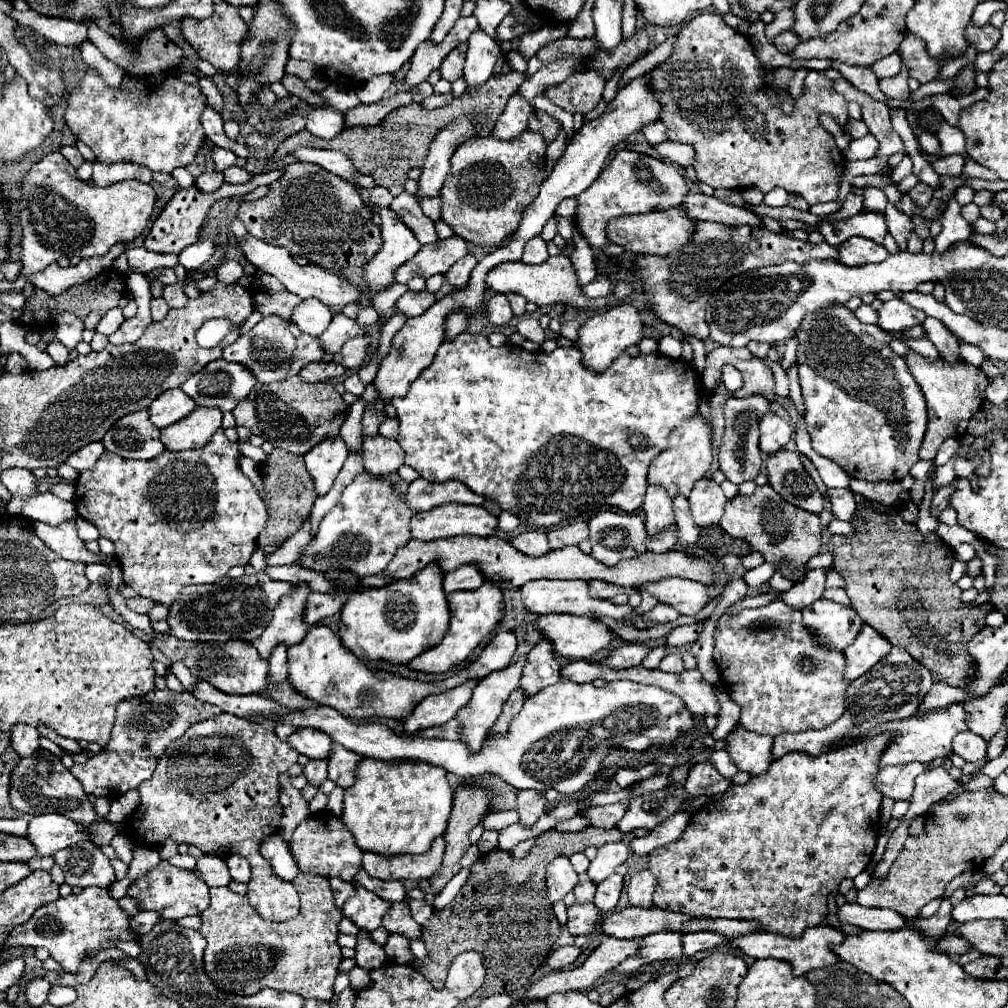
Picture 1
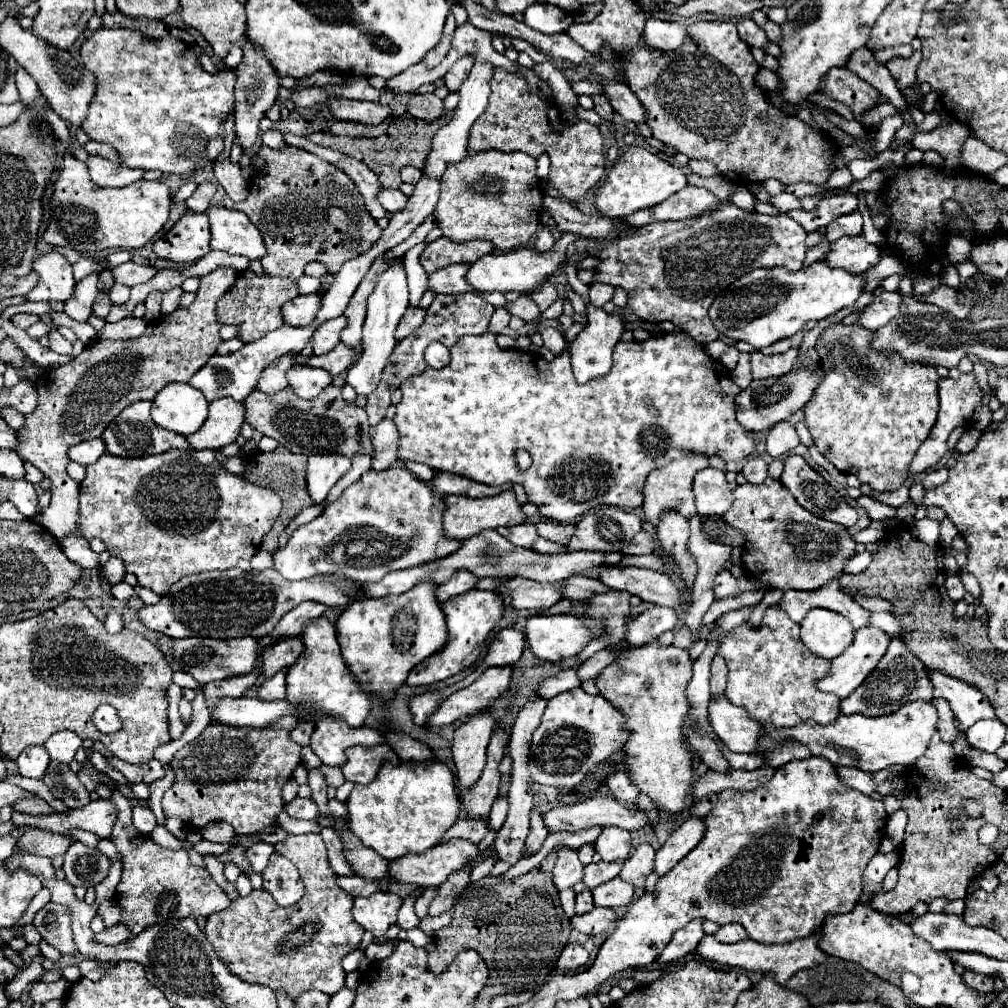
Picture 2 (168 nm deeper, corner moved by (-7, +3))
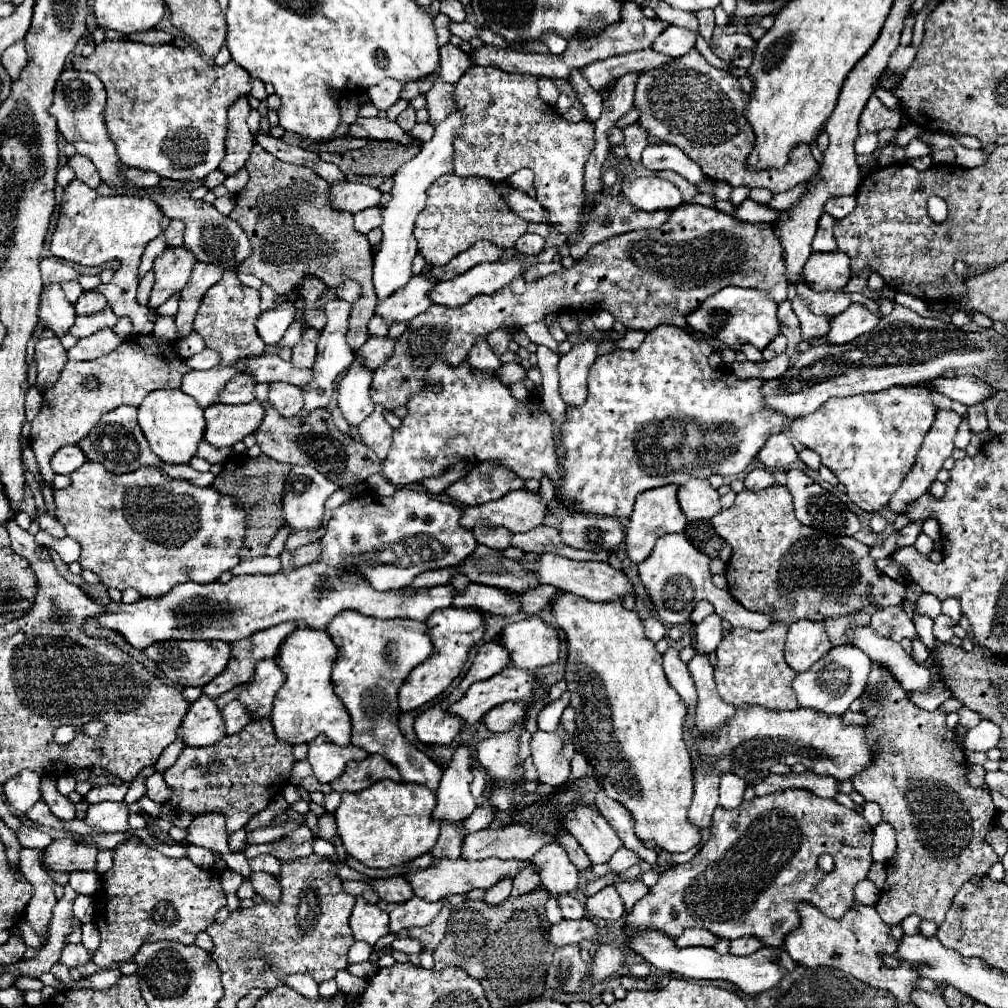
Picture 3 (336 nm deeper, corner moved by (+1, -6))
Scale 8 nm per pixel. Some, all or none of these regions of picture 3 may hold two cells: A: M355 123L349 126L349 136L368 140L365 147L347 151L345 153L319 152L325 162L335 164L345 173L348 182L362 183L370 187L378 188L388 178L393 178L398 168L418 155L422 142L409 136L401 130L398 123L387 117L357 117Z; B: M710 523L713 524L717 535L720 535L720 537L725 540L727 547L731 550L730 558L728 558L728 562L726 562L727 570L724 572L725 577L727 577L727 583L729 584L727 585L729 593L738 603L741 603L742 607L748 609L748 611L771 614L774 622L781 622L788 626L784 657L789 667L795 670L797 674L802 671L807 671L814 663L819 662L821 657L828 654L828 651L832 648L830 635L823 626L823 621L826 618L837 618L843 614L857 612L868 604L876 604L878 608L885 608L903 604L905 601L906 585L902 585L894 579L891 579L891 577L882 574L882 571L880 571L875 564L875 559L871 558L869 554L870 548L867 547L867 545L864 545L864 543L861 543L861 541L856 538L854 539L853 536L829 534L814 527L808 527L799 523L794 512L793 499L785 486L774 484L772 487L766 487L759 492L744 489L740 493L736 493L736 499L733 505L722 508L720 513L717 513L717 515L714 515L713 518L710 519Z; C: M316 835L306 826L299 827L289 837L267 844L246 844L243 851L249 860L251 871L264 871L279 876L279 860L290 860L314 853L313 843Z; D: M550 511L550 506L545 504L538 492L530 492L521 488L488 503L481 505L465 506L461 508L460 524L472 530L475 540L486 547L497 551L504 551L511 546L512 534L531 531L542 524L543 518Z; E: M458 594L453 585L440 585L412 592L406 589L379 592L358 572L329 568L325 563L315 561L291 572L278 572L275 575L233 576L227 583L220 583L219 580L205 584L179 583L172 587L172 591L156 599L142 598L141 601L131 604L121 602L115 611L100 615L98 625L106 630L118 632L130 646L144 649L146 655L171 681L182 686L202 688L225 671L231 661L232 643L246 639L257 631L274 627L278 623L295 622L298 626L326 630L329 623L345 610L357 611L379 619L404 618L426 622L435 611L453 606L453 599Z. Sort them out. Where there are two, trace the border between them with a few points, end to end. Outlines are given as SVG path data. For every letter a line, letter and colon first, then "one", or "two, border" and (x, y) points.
A: two, border (368, 140), (392, 140), (403, 144), (409, 144), (414, 141)
B: two, border (822, 622), (814, 621), (810, 618), (799, 618), (788, 626)
C: two, border (249, 860), (262, 853), (268, 853), (278, 860)
D: two, border (472, 530), (478, 523), (481, 523), (488, 526), (504, 526), (511, 534)
E: two, border (230, 644), (219, 639), (171, 639), (154, 642), (144, 649)

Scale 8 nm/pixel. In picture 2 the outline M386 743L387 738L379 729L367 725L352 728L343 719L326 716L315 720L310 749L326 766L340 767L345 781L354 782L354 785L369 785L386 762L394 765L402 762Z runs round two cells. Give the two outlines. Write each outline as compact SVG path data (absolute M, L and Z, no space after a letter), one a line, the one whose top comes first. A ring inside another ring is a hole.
M326 716L315 720L314 732L310 738L310 749L326 766L340 767L342 764L345 764L346 750L348 748L358 745L364 746L364 748L371 748L383 743L387 743L387 738L379 729L374 729L367 725L362 725L360 728L352 728L343 719Z
M377 744L371 748L358 745L346 750L346 761L340 768L345 781L354 782L354 785L369 785L386 762L394 765L402 762L388 744Z

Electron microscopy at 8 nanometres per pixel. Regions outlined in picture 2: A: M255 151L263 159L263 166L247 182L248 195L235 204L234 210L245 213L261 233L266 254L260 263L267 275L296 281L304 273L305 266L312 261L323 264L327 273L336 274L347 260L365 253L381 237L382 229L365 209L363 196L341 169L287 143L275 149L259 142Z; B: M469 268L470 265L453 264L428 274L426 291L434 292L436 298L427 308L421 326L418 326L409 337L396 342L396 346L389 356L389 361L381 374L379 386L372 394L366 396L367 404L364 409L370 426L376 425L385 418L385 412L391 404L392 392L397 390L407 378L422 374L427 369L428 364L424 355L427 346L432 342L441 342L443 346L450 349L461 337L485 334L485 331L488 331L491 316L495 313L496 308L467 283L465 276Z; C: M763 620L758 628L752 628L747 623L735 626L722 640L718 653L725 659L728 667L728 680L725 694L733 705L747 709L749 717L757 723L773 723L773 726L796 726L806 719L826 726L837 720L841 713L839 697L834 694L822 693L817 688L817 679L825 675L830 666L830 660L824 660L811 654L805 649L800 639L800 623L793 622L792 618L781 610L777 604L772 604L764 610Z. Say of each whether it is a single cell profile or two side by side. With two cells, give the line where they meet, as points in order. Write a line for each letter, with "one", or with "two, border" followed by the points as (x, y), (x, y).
A: one
B: two, border (475, 291), (438, 293), (436, 295)
C: one

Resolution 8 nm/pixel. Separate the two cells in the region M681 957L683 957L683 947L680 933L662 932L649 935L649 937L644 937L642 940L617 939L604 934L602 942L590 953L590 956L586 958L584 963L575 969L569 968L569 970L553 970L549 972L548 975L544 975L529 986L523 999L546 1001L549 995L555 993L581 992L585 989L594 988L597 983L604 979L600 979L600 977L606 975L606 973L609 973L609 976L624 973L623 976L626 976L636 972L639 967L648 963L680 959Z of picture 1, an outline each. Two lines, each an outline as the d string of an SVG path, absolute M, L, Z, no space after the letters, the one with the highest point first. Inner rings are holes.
M662 932L649 935L640 940L635 955L625 957L624 961L615 965L612 975L624 973L623 976L626 976L648 963L681 957L683 957L683 947L680 933Z
M603 936L602 942L590 953L590 956L586 958L586 961L579 967L569 968L569 970L553 970L548 975L544 975L536 982L533 982L528 991L526 991L523 999L532 1000L547 1000L549 995L555 993L566 993L569 991L584 991L585 989L592 989L597 983L602 981L602 975L609 973L612 975L613 968L621 961L624 961L625 957L631 957L637 953L640 940L627 940L617 939L615 937Z

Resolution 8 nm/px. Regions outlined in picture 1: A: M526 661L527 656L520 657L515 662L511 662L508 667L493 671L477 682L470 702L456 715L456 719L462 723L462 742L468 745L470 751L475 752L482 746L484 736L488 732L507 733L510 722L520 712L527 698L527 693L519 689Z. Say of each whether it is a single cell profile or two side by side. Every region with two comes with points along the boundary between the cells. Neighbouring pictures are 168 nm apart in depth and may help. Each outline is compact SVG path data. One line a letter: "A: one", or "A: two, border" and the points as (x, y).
A: two, border (518, 688), (507, 697), (501, 706), (499, 714), (491, 726), (491, 731)

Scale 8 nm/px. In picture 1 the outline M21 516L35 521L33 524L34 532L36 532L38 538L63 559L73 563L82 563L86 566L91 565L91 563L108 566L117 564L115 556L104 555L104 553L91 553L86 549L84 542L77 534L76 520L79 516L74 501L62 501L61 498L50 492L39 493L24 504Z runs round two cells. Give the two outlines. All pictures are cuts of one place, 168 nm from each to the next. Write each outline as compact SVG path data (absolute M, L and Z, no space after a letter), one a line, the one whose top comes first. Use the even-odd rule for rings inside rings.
M50 492L39 493L27 501L21 516L53 527L79 518L74 501L62 501Z
M76 521L66 522L66 524L57 525L56 527L42 524L42 522L34 522L33 526L38 538L50 550L63 559L67 559L67 561L82 563L86 566L91 565L91 563L108 566L117 564L115 556L91 553L86 549L82 539L78 537Z

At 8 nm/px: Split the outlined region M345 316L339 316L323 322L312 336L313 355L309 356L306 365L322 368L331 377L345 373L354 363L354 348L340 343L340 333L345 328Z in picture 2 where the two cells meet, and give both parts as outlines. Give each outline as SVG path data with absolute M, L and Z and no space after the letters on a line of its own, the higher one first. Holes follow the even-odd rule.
M339 316L329 321L323 322L320 328L317 328L312 336L313 355L327 354L333 350L334 346L340 344L340 333L345 328L345 316Z
M340 343L333 347L333 350L322 355L309 356L306 365L315 368L322 368L331 377L345 373L354 363L354 348L342 345Z

